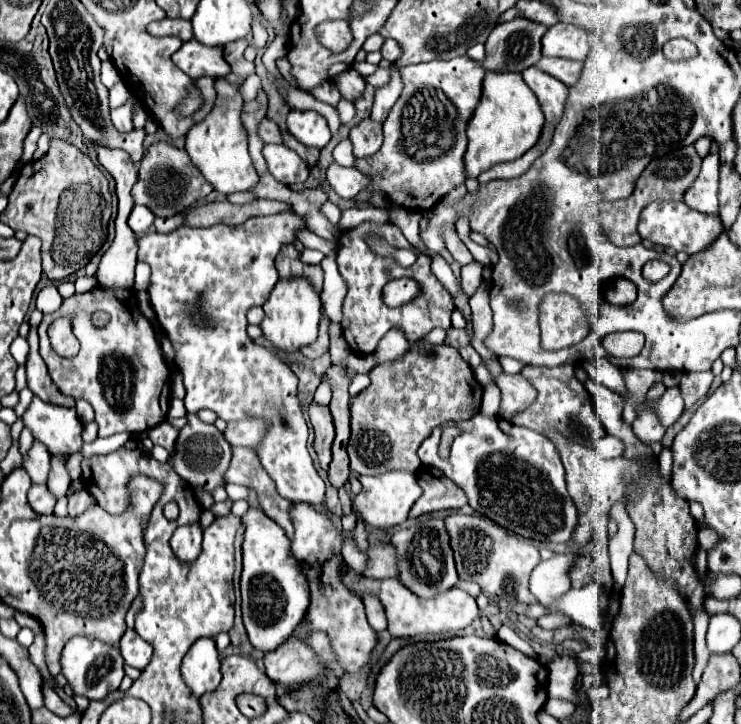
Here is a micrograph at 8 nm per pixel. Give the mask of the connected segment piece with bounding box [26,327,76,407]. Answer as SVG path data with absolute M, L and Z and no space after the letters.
M30 327L28 331L28 343L30 343L30 353L26 359L26 371L28 371L28 389L40 397L46 403L52 405L60 405L60 407L74 407L74 399L72 397L64 397L58 387L52 383L46 363L42 361L40 353L38 353L38 331L36 327Z

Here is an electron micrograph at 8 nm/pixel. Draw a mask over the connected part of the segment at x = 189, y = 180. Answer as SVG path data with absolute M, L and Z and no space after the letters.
M156 141L148 147L144 159L140 161L140 173L136 185L132 187L132 197L136 205L148 207L156 217L172 217L198 203L198 199L204 199L210 191L212 185L208 185L200 171L196 171L184 149L178 149L172 143Z

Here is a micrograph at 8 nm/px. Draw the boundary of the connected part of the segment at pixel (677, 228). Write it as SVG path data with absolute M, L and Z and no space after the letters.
M682 201L650 203L640 213L640 223L638 223L638 233L642 239L648 239L652 243L658 243L658 245L674 249L674 251L684 251L688 255L696 255L696 253L708 249L716 241L720 231L722 231L722 223L720 223L718 215L706 215L706 213L692 211Z

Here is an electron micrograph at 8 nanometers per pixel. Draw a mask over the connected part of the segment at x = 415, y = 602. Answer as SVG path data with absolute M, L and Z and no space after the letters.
M348 567L342 571L342 577L344 577L344 583L348 583L348 587L356 595L374 593L382 601L386 609L386 617L388 617L388 631L392 637L398 637L398 639L408 639L408 637L416 637L424 633L426 635L428 633L454 633L454 631L466 629L480 613L476 599L468 595L466 591L462 591L460 587L452 587L452 591L446 591L444 595L438 595L436 599L420 599L418 595L412 595L412 591L408 591L398 579L382 579L382 581L364 579Z

